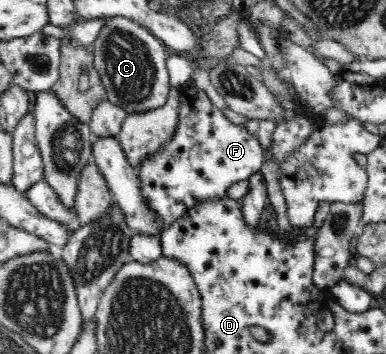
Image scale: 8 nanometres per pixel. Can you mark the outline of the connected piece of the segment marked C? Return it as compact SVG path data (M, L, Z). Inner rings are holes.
M113 16L102 28L94 44L94 68L100 75L106 89L105 100L126 111L126 114L148 112L164 106L173 84L166 68L169 51L160 39L152 35L146 27L124 16Z

